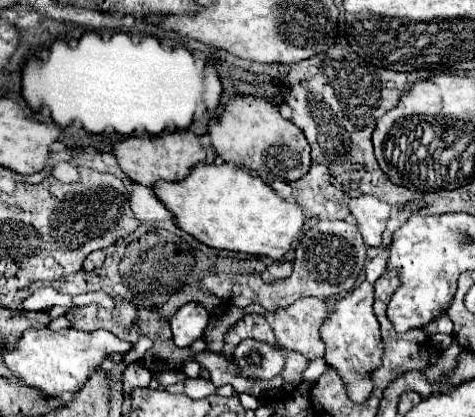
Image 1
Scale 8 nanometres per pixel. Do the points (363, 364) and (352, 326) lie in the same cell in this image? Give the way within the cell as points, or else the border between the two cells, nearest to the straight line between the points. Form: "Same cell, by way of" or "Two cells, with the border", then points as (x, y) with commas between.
Same cell, by way of (357, 345)

